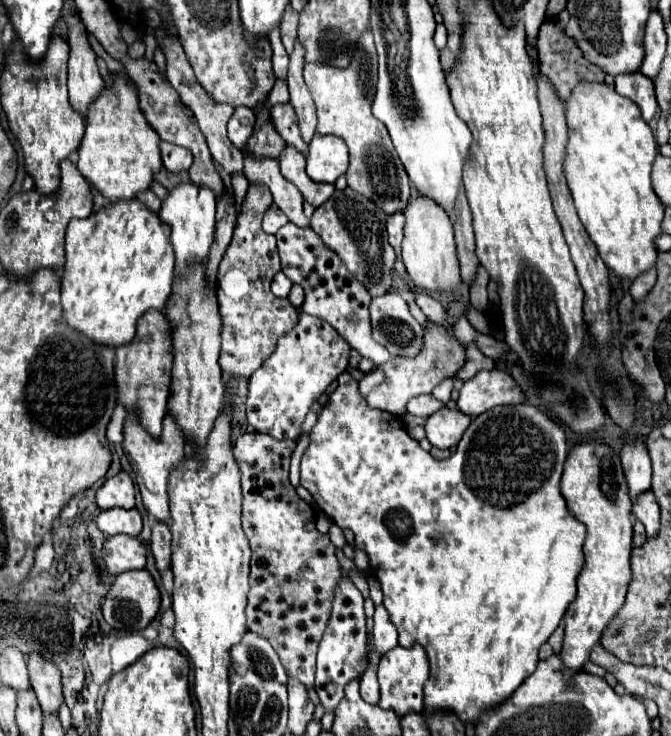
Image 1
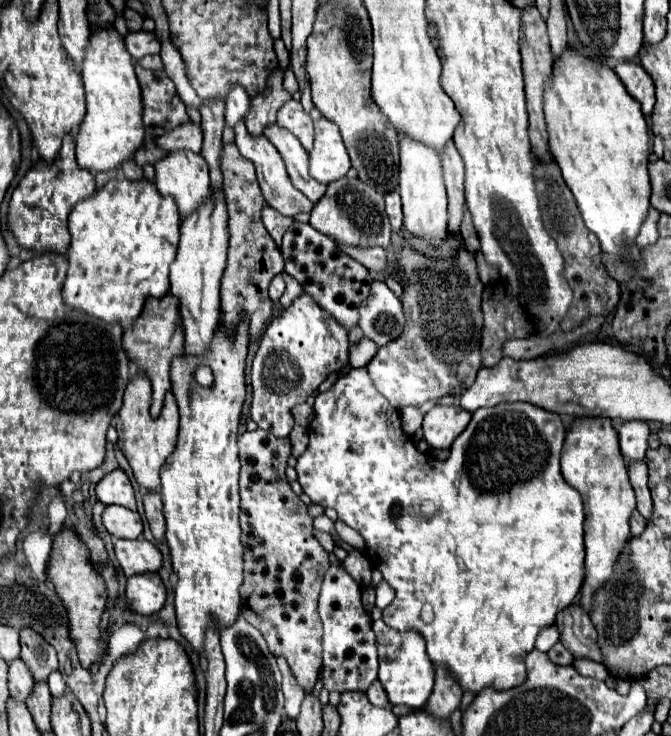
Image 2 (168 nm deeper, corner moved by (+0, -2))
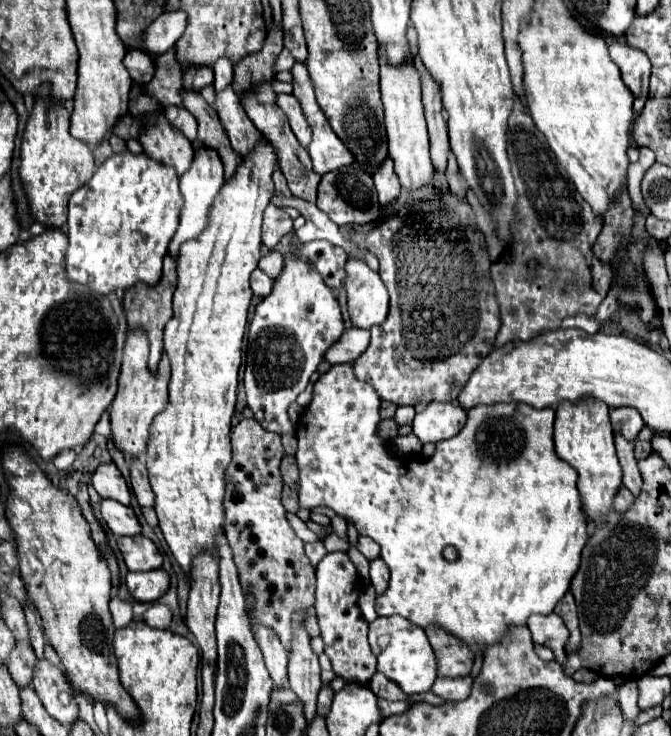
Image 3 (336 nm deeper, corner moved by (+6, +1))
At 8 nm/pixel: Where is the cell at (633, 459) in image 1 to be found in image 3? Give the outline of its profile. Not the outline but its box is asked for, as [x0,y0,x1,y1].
[610,407,644,441]

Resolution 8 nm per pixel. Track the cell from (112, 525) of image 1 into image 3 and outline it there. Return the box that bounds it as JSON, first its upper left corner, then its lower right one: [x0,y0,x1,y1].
[100,499,140,537]

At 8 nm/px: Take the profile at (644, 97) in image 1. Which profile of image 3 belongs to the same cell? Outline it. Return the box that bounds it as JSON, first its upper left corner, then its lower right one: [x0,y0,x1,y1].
[610,43,650,113]

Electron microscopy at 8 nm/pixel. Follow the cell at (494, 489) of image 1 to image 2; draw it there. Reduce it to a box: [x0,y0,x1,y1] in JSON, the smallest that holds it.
[296,368,584,694]

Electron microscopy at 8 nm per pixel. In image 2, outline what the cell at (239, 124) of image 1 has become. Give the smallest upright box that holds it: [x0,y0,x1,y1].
[224,84,250,126]

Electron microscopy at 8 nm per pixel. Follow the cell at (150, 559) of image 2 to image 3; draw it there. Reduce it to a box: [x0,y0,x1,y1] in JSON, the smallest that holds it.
[118,535,162,571]

